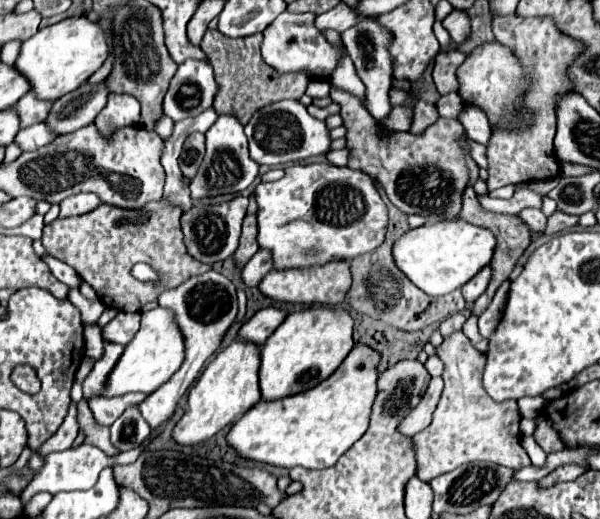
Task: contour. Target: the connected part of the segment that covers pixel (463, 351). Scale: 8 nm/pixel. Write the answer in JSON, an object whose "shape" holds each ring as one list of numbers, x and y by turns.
{"shape":[[462,330,446,336,444,342,436,348,436,354,444,362,442,378,446,386,434,412,432,424,412,438,418,478,430,482,440,474,452,472,462,464,478,460,496,462,514,470,530,466,530,458,520,444,522,416,518,404,514,400,494,402,492,398,486,398,486,390,482,390,482,370,486,368,486,354,478,352]]}

